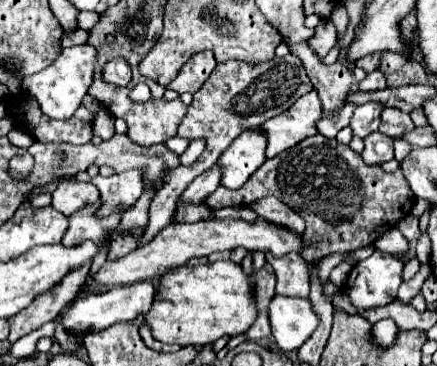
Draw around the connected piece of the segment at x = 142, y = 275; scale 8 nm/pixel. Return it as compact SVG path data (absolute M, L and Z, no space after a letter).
M205 218L199 222L181 222L181 224L169 224L165 226L151 242L135 248L127 256L119 260L109 260L105 262L91 278L101 284L101 286L125 286L133 282L151 282L161 272L167 272L173 266L183 266L187 264L189 258L195 256L209 256L213 252L223 252L223 250L233 250L237 246L245 250L261 250L267 252L271 250L273 256L283 256L287 252L301 252L303 238L297 236L295 232L289 232L287 228L273 228L273 224L257 218L255 222L245 222L239 218Z

